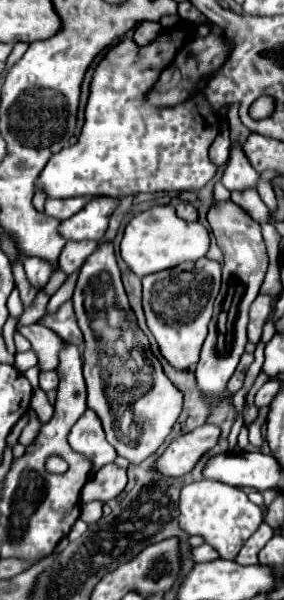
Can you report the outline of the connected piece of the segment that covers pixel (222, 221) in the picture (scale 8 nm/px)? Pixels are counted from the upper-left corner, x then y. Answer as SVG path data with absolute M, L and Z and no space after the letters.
M216 202L208 212L208 222L216 236L218 248L224 254L224 266L222 266L222 288L214 302L214 316L200 352L200 362L196 366L196 380L204 394L216 396L226 388L226 382L234 374L240 356L244 352L248 310L250 304L260 294L260 286L268 270L268 254L262 240L260 224L254 222L238 204Z

